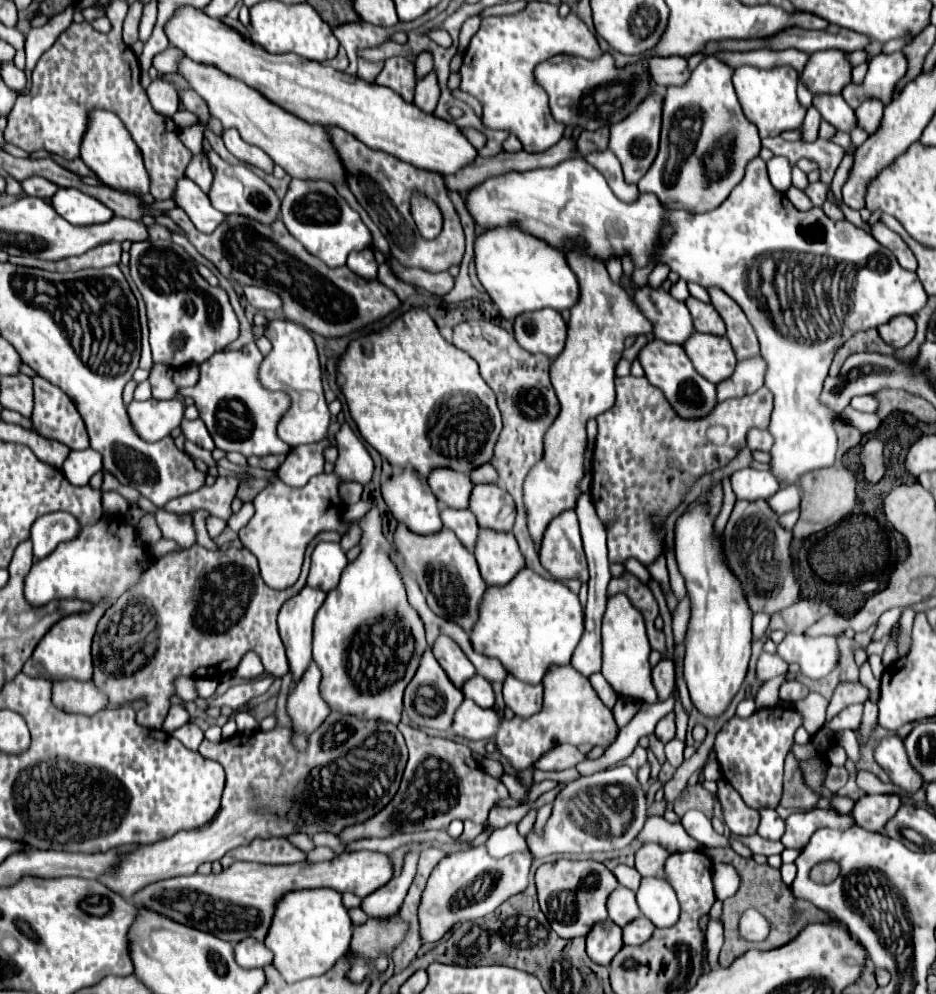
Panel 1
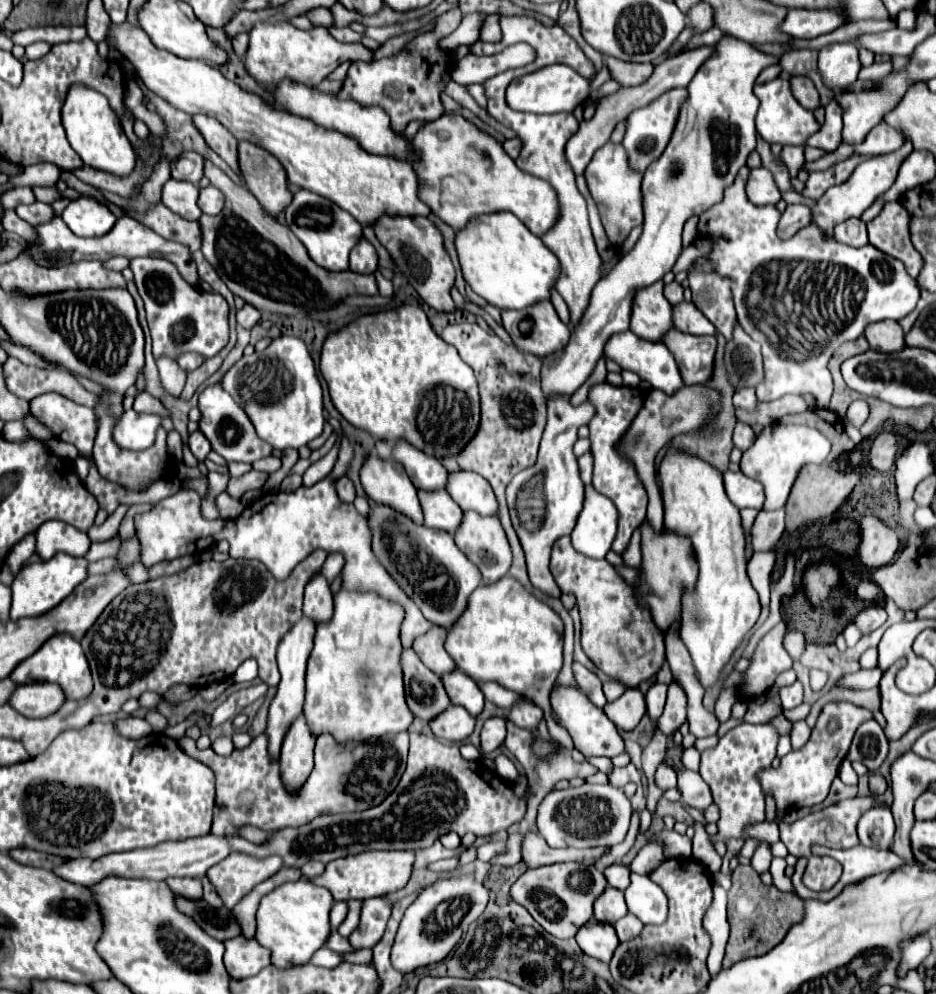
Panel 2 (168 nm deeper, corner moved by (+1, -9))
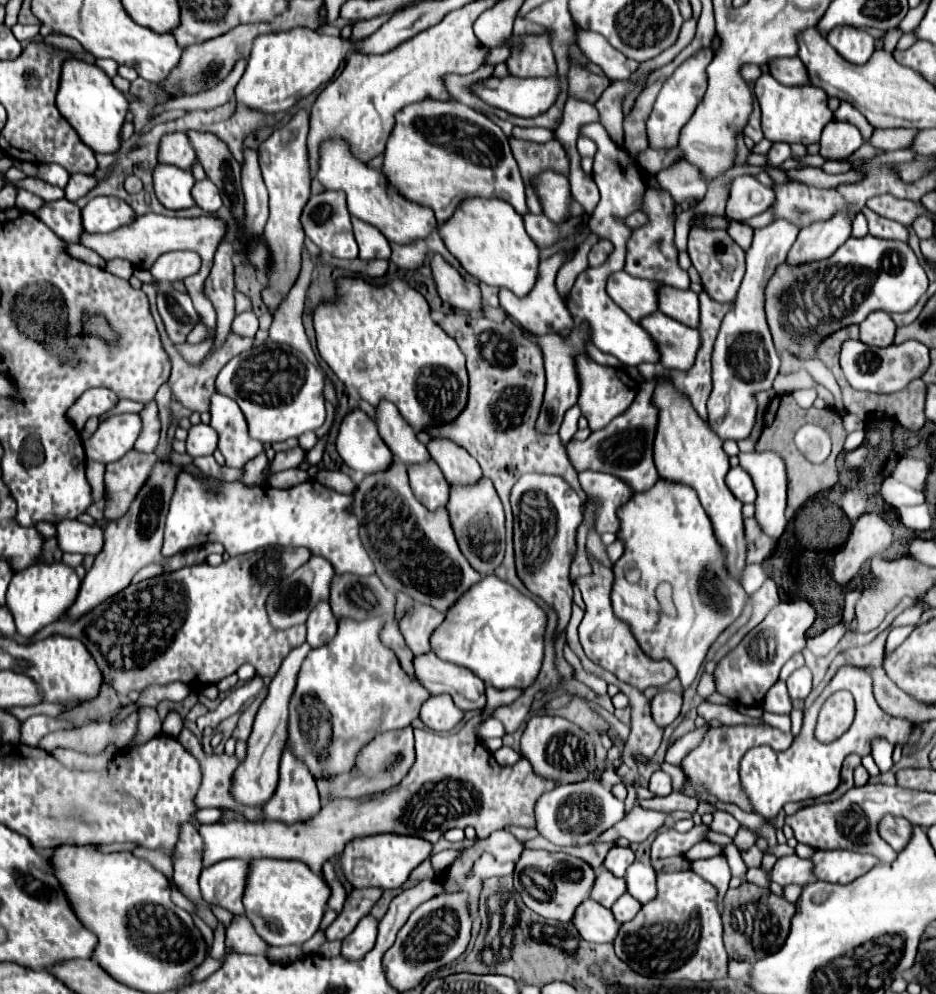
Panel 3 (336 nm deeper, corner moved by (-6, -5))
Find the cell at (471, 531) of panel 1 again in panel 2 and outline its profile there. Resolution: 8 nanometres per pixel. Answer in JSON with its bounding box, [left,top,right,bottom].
[420,491,462,535]

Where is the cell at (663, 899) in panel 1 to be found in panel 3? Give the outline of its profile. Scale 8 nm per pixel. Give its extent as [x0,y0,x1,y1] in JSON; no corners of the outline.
[625,861,655,903]

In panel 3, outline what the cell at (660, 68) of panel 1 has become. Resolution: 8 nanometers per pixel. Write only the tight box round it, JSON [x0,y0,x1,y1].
[575,27,639,81]

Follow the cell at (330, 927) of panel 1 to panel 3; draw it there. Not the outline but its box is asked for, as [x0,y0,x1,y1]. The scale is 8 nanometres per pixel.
[243,859,329,947]

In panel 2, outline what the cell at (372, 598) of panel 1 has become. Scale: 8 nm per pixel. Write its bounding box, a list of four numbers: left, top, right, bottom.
[304,589,414,739]

